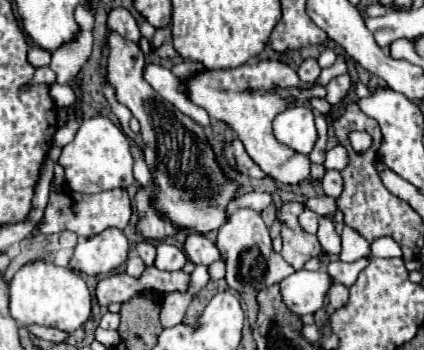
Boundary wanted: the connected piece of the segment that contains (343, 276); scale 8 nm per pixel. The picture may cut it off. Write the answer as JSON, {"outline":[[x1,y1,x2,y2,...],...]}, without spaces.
{"outline":[[360,258,354,262,342,262,342,260,332,260,326,266,326,272,340,284,344,286,352,286,358,278,358,274,368,266,368,258]]}

